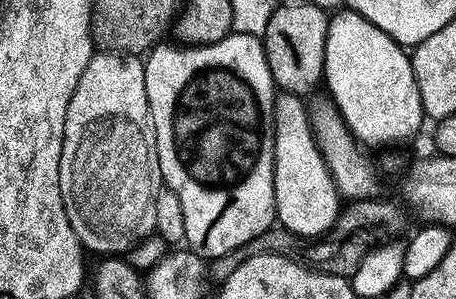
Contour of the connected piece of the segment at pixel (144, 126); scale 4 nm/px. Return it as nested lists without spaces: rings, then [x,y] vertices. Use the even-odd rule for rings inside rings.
[[[112,52],[94,53],[92,60],[83,68],[83,76],[79,76],[79,84],[71,96],[71,104],[67,104],[67,120],[63,124],[63,152],[59,160],[59,192],[63,196],[63,208],[67,212],[67,220],[71,220],[71,228],[86,251],[94,250],[97,256],[125,256],[129,249],[139,240],[155,233],[155,196],[163,188],[161,169],[159,168],[159,148],[155,140],[155,124],[151,120],[151,112],[147,104],[147,84],[145,83],[145,64],[135,54],[114,54]]]

